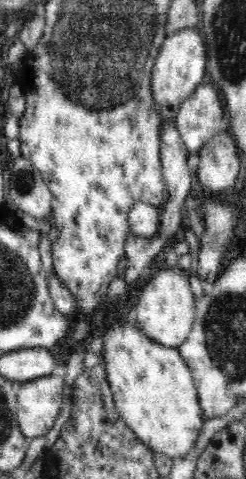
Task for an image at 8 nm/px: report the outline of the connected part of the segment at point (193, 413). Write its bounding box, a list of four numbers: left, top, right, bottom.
[103,315,206,459]

